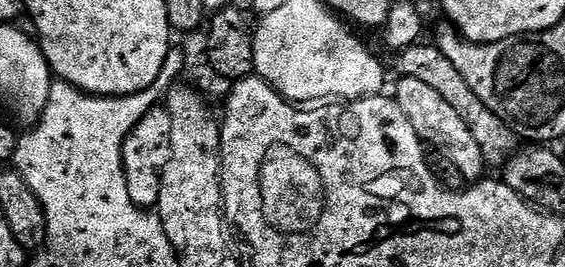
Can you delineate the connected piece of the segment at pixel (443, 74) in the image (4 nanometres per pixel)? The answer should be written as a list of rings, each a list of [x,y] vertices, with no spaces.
[[[421,41],[413,47],[405,47],[395,58],[396,75],[422,81],[423,84],[436,89],[443,100],[448,101],[451,108],[466,121],[467,128],[482,149],[482,157],[485,158],[487,166],[492,169],[503,168],[508,158],[518,150],[518,136],[510,129],[510,125],[506,125],[506,121],[502,121],[502,117],[498,117],[481,101],[478,93],[470,89],[470,85],[466,85],[466,77],[462,77],[462,73],[454,69],[453,63],[446,58],[446,53],[439,51],[431,42]]]

